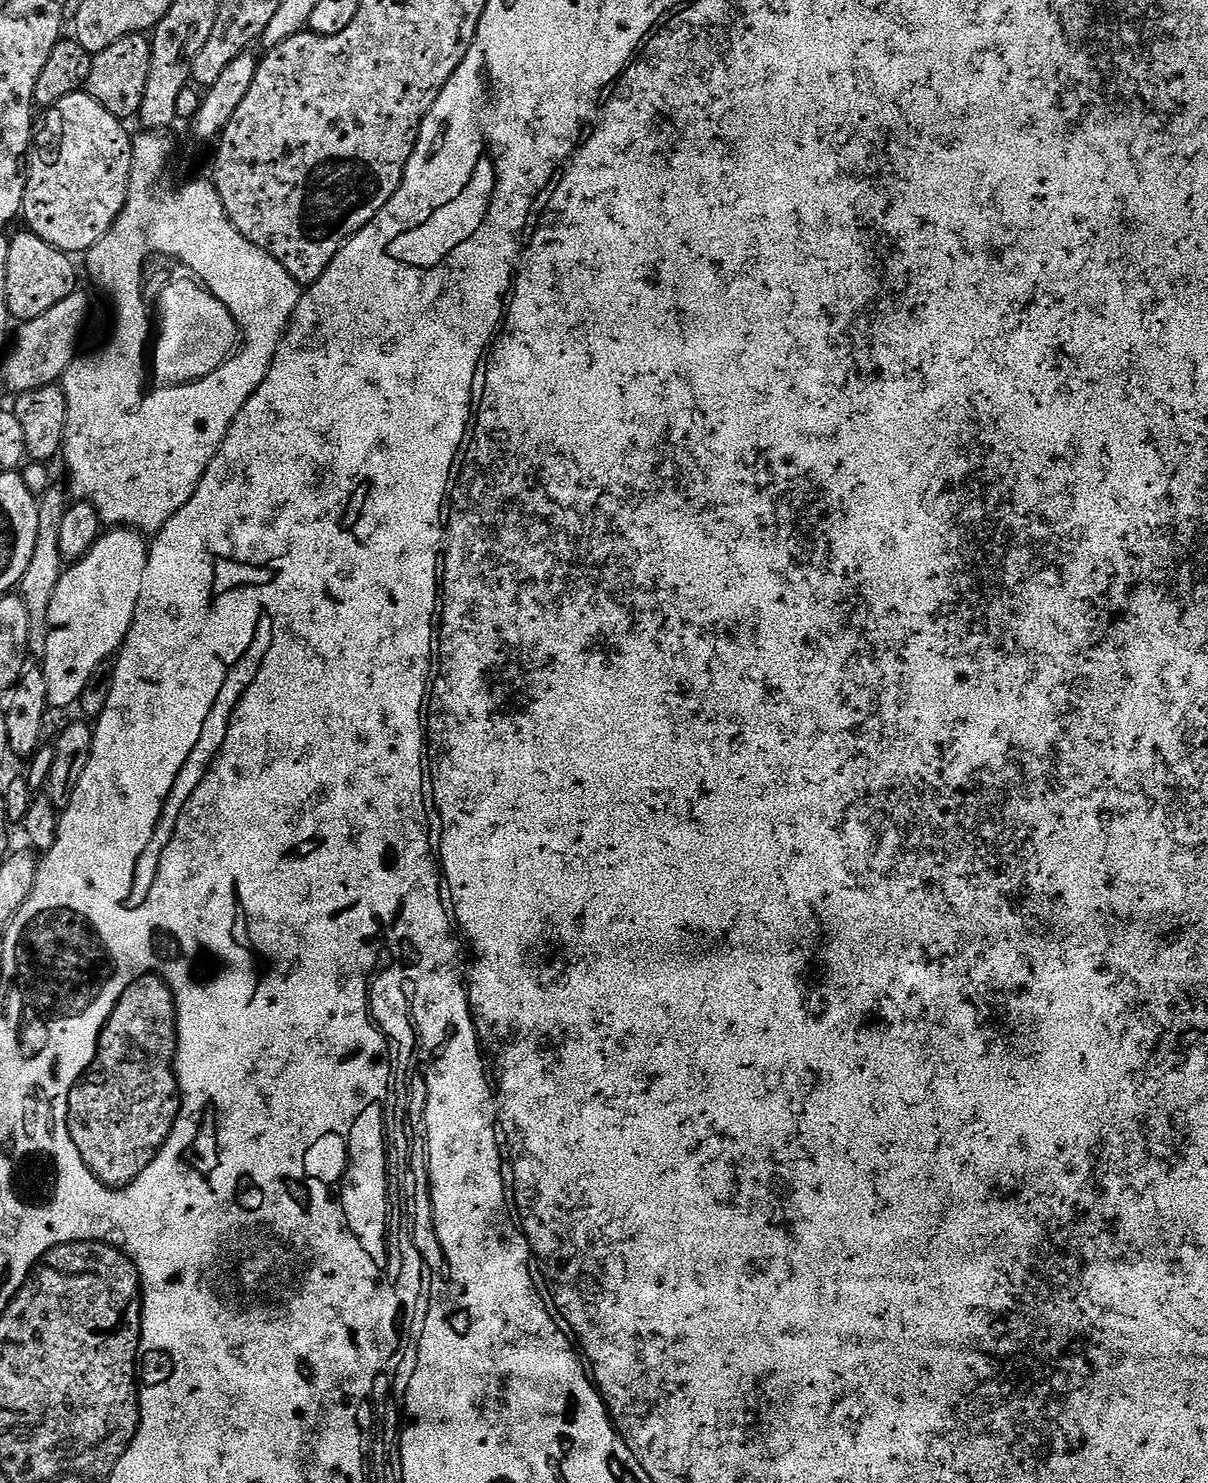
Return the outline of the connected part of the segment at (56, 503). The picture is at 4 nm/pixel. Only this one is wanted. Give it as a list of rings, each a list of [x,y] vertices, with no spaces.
[[[58,486],[48,488],[46,494],[39,499],[38,537],[34,542],[34,554],[30,558],[30,566],[26,566],[26,574],[22,574],[18,585],[20,601],[26,606],[26,614],[30,614],[28,655],[36,662],[43,661],[46,654],[50,601],[54,599],[54,590],[58,590],[58,582],[66,567],[66,562],[62,558],[62,550],[58,550],[58,545],[59,529],[61,529],[62,520],[65,517],[68,496],[60,488]]]

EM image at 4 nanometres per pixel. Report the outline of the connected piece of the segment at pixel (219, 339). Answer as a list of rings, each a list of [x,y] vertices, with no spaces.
[[[187,279],[172,280],[160,292],[160,320],[158,316],[158,331],[150,352],[150,372],[164,386],[192,384],[214,374],[238,344],[238,322],[228,307],[199,280]]]

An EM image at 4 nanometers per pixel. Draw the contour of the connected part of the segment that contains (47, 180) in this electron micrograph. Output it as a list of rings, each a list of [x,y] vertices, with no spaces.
[[[81,90],[70,94],[66,98],[62,98],[62,102],[52,105],[43,113],[44,117],[39,117],[38,123],[34,128],[34,151],[30,156],[30,167],[27,169],[26,175],[28,185],[26,186],[26,194],[24,195],[24,207],[22,209],[22,220],[25,220],[27,231],[34,233],[38,238],[42,238],[46,242],[50,242],[50,246],[54,246],[60,252],[69,254],[87,253],[89,248],[94,246],[94,242],[98,242],[98,238],[102,238],[102,234],[106,234],[106,230],[110,230],[110,226],[118,218],[120,211],[126,206],[128,201],[128,187],[130,186],[130,166],[132,165],[132,142],[133,137],[128,136],[125,125],[114,114],[110,114],[110,110],[106,110],[98,102],[94,102],[94,98],[88,95],[87,91]]]

